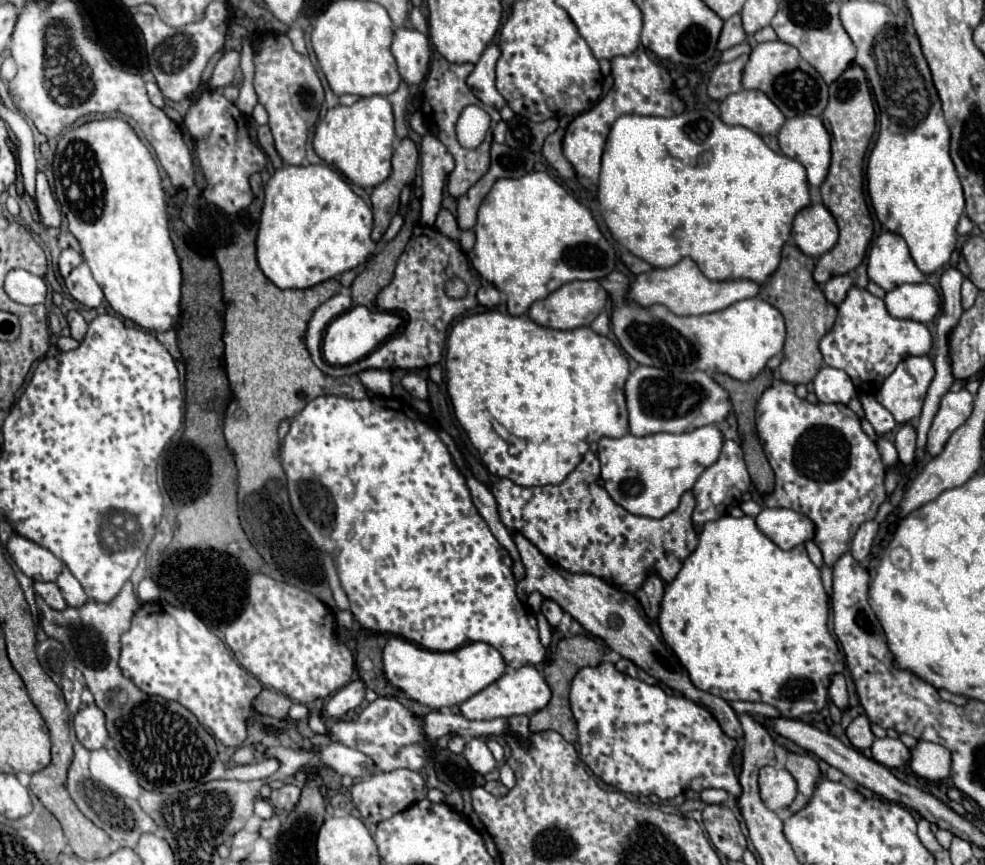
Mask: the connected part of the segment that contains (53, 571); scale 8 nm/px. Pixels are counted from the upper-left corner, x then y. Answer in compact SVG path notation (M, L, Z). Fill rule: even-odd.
M12 534L6 550L14 558L16 566L32 580L54 582L56 576L64 570L64 562L60 558L56 558L50 550L46 550L46 548L38 546L36 542L22 538L18 534Z

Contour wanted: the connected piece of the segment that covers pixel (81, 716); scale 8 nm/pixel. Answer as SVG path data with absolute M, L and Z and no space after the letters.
M88 704L78 710L78 714L74 716L74 730L80 744L88 750L102 748L108 740L104 712L100 712L96 704Z

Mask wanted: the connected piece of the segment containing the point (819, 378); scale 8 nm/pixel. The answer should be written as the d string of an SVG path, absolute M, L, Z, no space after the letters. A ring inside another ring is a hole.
M822 366L814 378L814 392L820 402L848 404L854 398L856 388L844 370Z

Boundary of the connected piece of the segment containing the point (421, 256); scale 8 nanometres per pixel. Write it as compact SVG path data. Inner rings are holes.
M416 226L412 232L410 242L406 244L398 264L396 264L396 274L392 278L392 282L380 292L380 308L388 310L388 312L396 312L406 316L406 326L402 332L396 334L396 338L388 338L384 342L384 346L380 346L378 350L374 350L370 356L348 364L344 368L336 368L330 366L320 352L320 344L322 344L322 336L326 326L330 324L330 320L334 320L336 316L340 316L344 310L350 308L350 296L346 292L340 292L336 296L332 296L330 300L326 300L312 316L312 320L308 322L308 332L306 332L306 346L308 352L314 360L314 364L328 376L340 378L340 376L352 376L358 374L366 368L384 368L384 370L420 370L420 368L430 368L434 364L441 362L443 358L444 342L446 342L446 334L448 334L448 326L452 324L452 320L460 314L464 314L470 308L476 308L476 290L480 288L480 280L478 276L472 272L472 266L466 258L466 254L462 252L460 244L440 232L436 232L436 228L424 228L424 226ZM450 278L462 278L468 284L468 296L462 300L454 300L448 298L444 292L444 284Z

